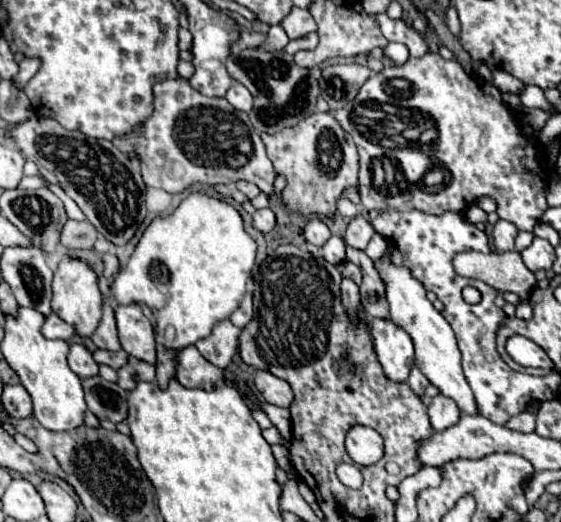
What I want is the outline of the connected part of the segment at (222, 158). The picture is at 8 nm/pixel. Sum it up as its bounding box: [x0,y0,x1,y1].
[113,79,281,205]

